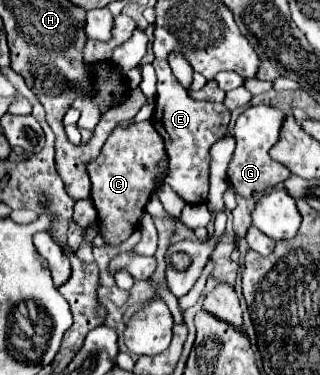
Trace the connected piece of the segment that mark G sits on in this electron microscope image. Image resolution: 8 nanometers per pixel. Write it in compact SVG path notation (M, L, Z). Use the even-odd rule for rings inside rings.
M249 106L237 118L237 124L235 124L237 148L235 148L229 168L227 168L227 180L241 198L251 198L253 194L263 194L263 192L275 188L277 184L283 184L291 176L291 172L283 164L275 162L269 156L271 146L279 140L283 120L285 120L285 114L271 106Z

